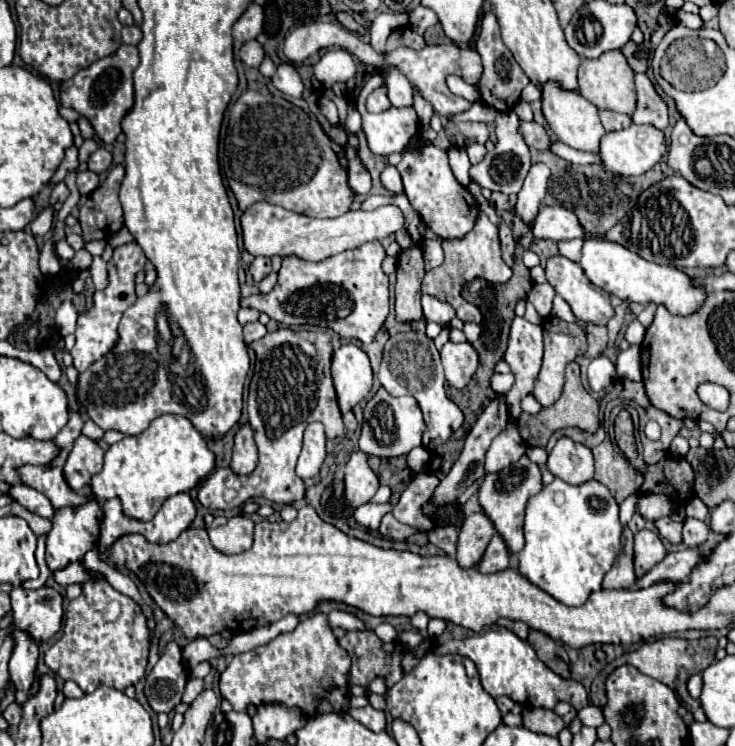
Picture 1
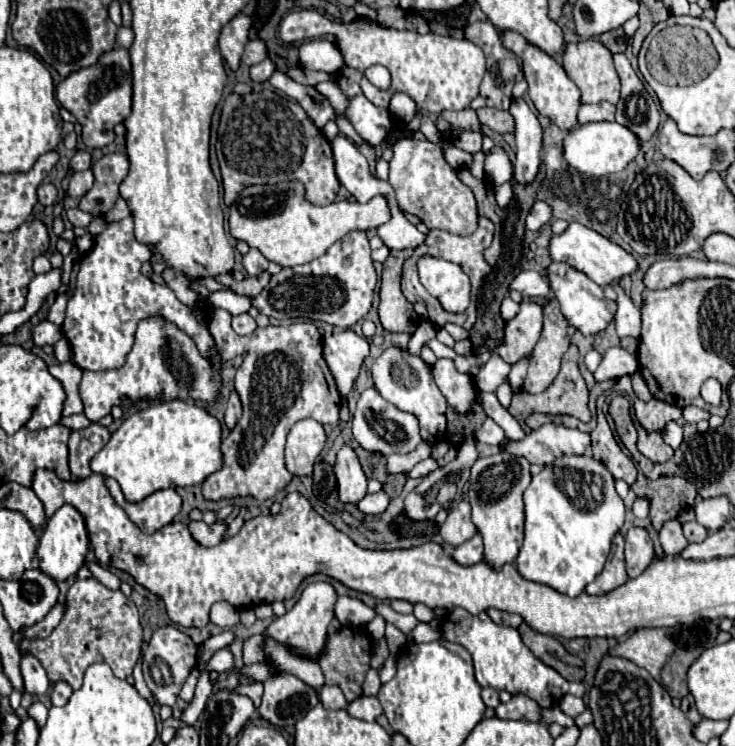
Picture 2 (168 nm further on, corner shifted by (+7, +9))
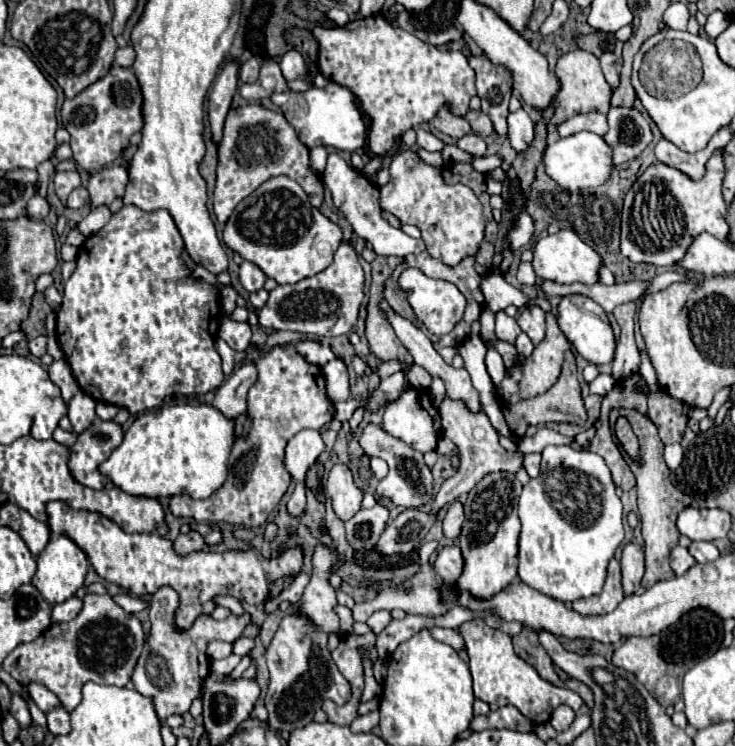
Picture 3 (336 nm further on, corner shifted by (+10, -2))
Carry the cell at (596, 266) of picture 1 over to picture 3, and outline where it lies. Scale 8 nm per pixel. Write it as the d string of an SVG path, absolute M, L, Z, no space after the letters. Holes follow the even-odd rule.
M559 230L557 234L539 238L533 254L535 254L535 258L533 258L535 274L543 280L551 280L557 284L575 284L575 282L597 284L599 282L599 268L603 266L603 260L573 230Z

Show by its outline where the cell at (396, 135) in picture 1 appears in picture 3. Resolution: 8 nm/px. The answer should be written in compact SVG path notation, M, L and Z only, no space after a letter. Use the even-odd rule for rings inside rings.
M331 82L325 88L311 88L309 92L281 92L273 94L271 102L279 106L289 120L289 124L297 130L297 136L307 148L315 146L333 146L337 150L347 150L355 152L365 146L367 142L367 120L363 112L357 106L355 94L337 82Z

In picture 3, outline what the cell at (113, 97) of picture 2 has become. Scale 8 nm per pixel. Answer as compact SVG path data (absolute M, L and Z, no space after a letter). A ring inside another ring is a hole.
M113 64L111 70L95 84L87 86L75 98L65 98L61 106L61 120L71 134L71 150L75 162L85 170L101 170L105 164L119 158L129 144L131 134L139 132L141 120L141 90L131 68Z

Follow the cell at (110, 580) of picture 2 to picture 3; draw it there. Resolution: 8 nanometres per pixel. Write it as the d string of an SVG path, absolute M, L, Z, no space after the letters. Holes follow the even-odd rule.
M117 594L117 596L113 596L113 600L115 600L125 612L129 612L129 614L139 612L139 610L143 610L143 608L149 606L145 600L141 600L141 598L133 598L133 596L129 596L129 594Z

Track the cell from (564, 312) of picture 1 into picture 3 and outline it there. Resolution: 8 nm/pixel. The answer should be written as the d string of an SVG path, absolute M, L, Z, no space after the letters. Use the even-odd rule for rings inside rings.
M489 272L489 274L483 276L481 290L483 290L483 296L485 296L487 306L489 306L493 312L505 310L507 306L525 308L527 302L529 302L529 296L527 296L521 288L511 286L509 282L505 282L503 276L493 274L493 272Z

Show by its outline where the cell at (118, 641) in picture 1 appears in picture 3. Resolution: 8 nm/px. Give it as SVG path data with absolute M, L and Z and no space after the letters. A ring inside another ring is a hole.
M85 594L81 612L65 626L49 626L37 640L19 644L7 658L5 670L23 686L39 682L47 686L71 712L81 702L81 686L89 680L125 686L141 654L145 632L141 622L119 608L109 594Z

